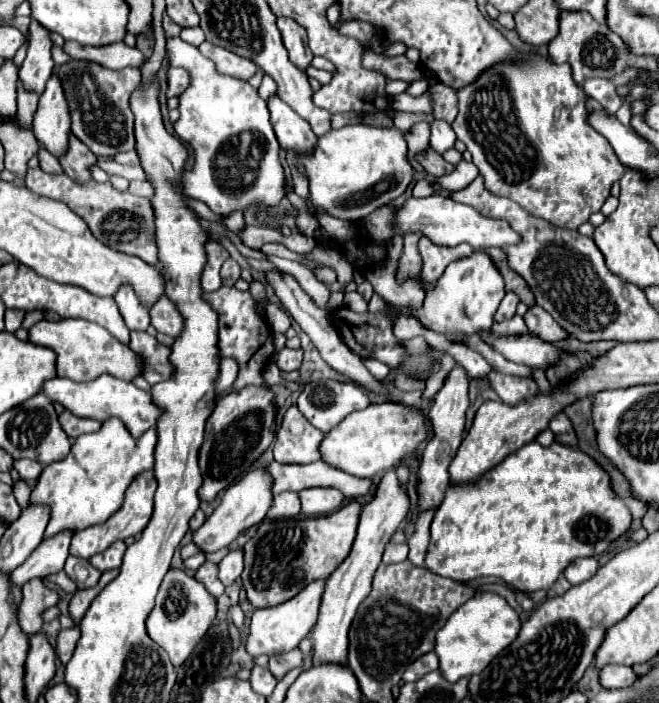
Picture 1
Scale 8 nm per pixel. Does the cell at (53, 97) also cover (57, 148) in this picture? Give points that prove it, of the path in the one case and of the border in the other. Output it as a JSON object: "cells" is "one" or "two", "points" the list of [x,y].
{"cells":"one","points":[[53,121]]}

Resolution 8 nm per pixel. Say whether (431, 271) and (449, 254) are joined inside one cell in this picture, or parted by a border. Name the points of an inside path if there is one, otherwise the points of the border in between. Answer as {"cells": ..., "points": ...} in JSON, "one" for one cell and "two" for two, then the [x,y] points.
{"cells":"one","points":[[427,266],[441,262]]}

